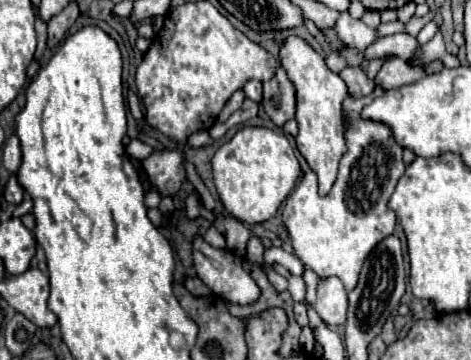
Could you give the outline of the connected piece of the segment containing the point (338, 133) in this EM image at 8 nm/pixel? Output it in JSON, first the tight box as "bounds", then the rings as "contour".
{"bounds":[280,37,348,197],"contour":[[[288,37],[286,43],[280,49],[280,63],[286,69],[290,81],[296,85],[296,123],[298,123],[298,135],[296,145],[302,157],[308,161],[310,169],[318,177],[318,193],[324,197],[330,193],[338,163],[342,155],[346,153],[346,139],[344,139],[344,127],[342,127],[342,101],[348,95],[346,83],[340,79],[340,75],[332,73],[324,59],[300,37]]]}

